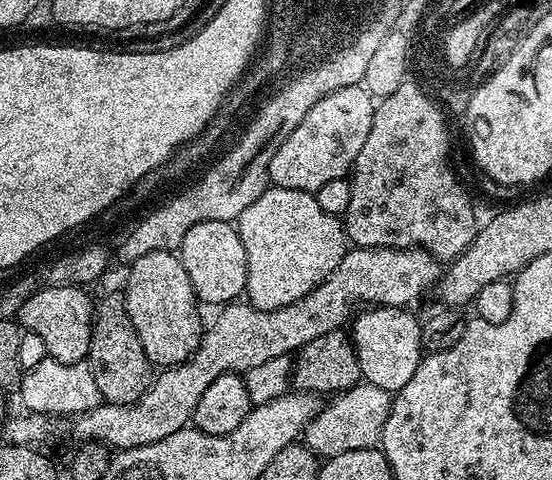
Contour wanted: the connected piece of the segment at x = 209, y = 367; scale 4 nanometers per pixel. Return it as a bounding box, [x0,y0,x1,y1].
[74,246,445,452]

